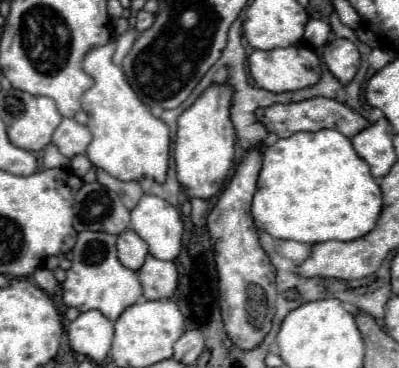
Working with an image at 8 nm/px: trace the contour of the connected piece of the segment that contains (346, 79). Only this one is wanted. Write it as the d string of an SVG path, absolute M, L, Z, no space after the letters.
M334 39L324 45L324 63L332 71L332 75L342 83L350 83L360 67L360 53L356 45L348 39Z

